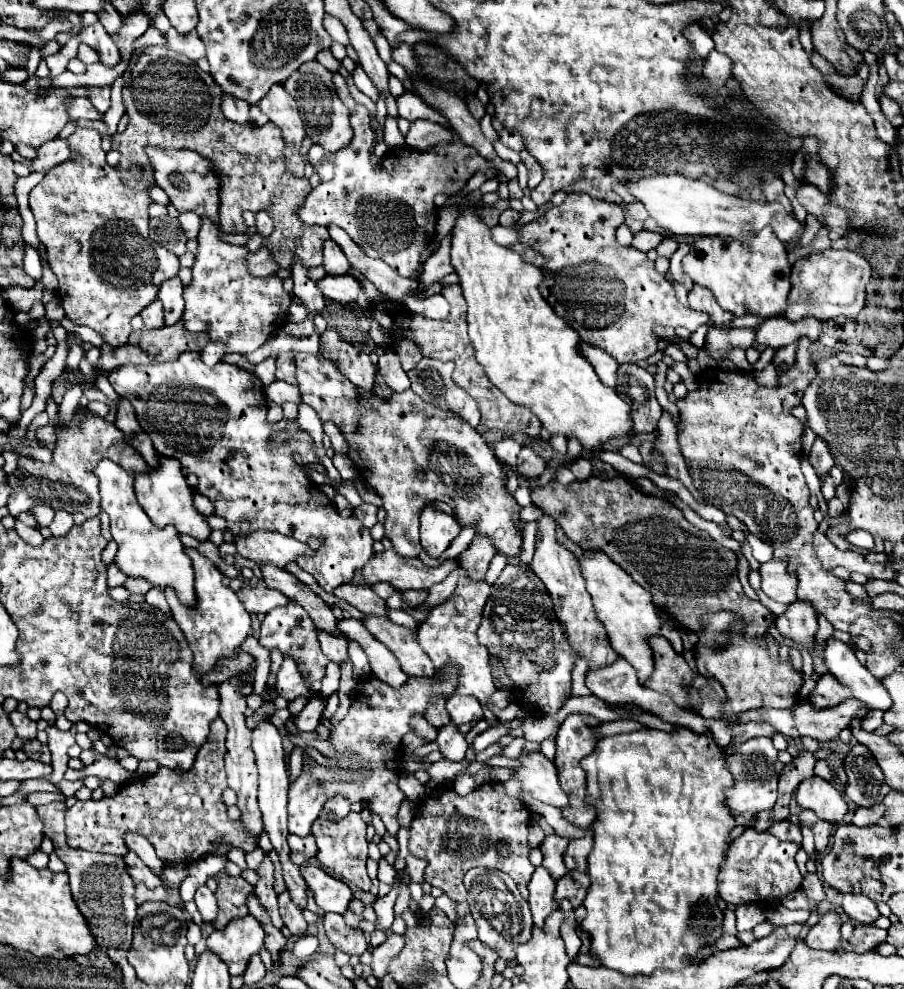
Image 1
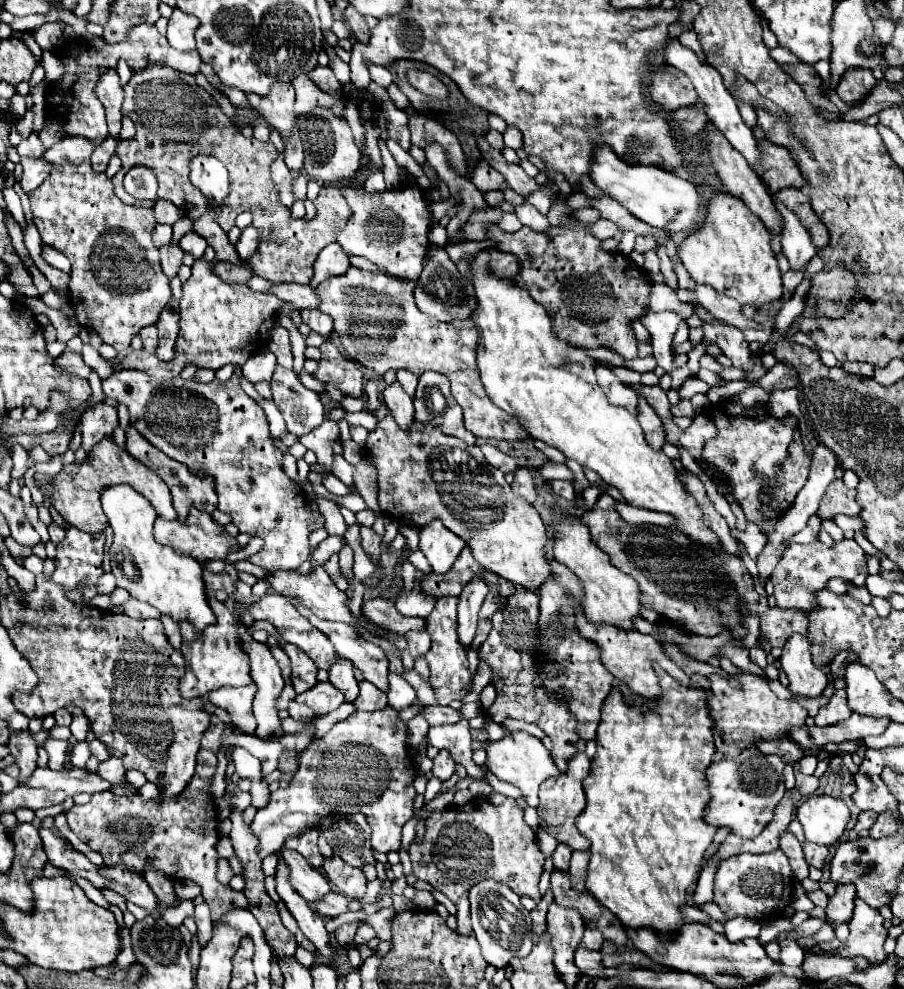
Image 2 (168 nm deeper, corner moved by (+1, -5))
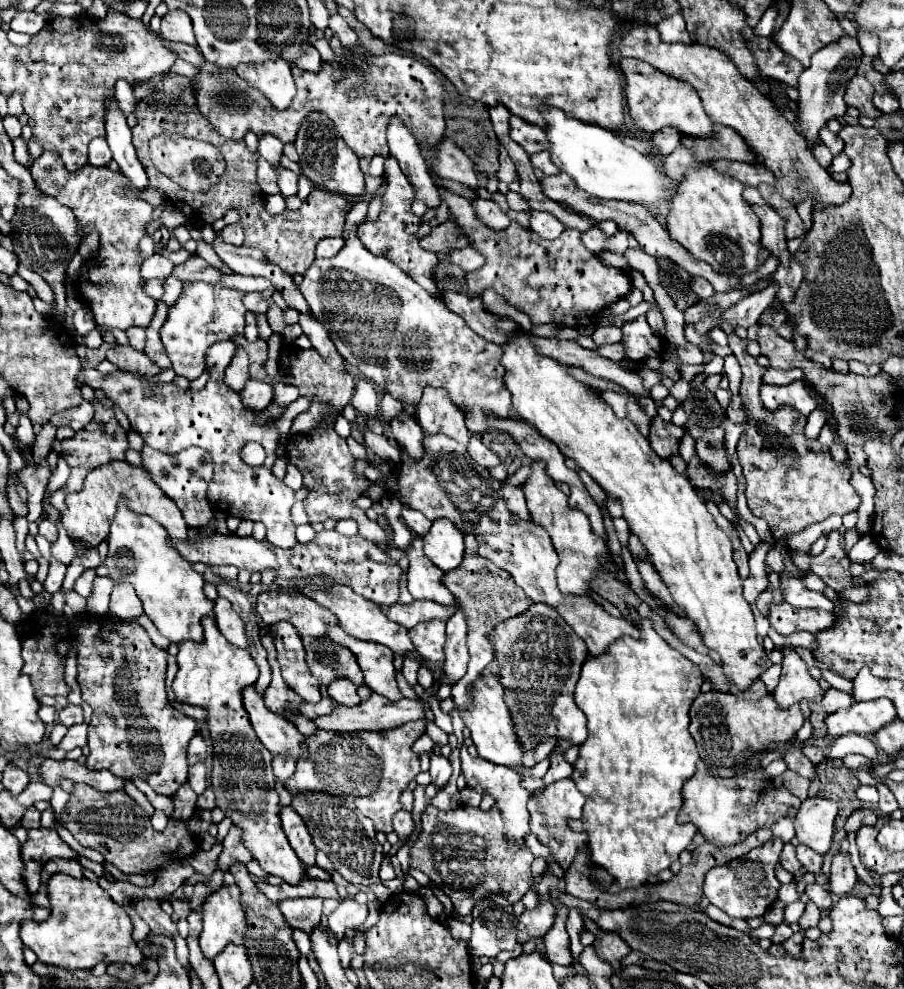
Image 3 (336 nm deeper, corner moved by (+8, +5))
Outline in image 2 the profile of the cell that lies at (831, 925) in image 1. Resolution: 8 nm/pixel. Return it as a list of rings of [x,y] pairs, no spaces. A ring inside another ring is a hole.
[[[852,883],[848,885],[838,885],[836,893],[830,897],[828,907],[826,907],[826,923],[830,927],[838,927],[848,923],[848,919],[852,917],[852,909],[854,909],[854,899],[856,899],[856,889]]]

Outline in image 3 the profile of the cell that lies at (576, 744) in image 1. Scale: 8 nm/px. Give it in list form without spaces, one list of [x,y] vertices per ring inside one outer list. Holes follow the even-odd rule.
[[[563,779],[563,781],[549,785],[543,793],[533,795],[533,799],[527,805],[527,809],[531,813],[531,833],[543,845],[549,847],[549,851],[553,853],[553,857],[561,865],[561,869],[567,869],[579,851],[587,851],[585,841],[589,841],[589,837],[585,837],[585,833],[575,833],[569,829],[571,819],[581,819],[583,805],[585,805],[585,797],[579,793],[573,779]]]

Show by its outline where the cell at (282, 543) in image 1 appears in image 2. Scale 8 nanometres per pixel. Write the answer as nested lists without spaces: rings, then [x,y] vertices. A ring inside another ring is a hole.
[[[316,567],[316,569],[312,569],[308,575],[302,575],[302,573],[296,571],[296,569],[292,569],[292,571],[270,571],[270,573],[264,577],[264,581],[266,581],[276,593],[280,593],[280,595],[284,595],[284,597],[300,597],[302,603],[308,605],[320,619],[326,619],[326,621],[342,621],[342,623],[360,627],[364,633],[372,633],[372,631],[366,631],[366,627],[364,627],[366,621],[356,621],[356,619],[350,615],[348,607],[344,605],[346,593],[340,591],[340,589],[334,585],[334,581],[332,581],[330,575],[324,571],[324,567]]]

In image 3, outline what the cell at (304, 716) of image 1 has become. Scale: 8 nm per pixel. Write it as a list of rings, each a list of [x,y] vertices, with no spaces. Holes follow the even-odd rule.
[[[273,757],[273,773],[277,777],[277,781],[285,783],[293,773],[295,773],[295,761],[293,759],[285,759],[285,757]]]

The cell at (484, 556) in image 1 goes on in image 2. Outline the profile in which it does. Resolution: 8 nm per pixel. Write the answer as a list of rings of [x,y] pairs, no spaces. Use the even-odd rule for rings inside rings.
[[[480,575],[472,579],[470,583],[464,585],[460,593],[460,603],[458,603],[458,635],[460,643],[468,647],[474,639],[476,633],[476,621],[478,621],[478,611],[484,603],[484,597],[488,593],[488,585]]]

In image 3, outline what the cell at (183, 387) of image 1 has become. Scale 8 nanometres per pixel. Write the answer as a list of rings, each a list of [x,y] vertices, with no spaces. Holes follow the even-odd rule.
[[[221,341],[209,347],[209,381],[205,389],[197,393],[181,391],[173,383],[163,383],[155,389],[149,389],[145,377],[127,371],[101,375],[97,369],[83,369],[81,373],[77,373],[77,387],[81,389],[83,385],[89,385],[95,391],[103,391],[129,417],[133,431],[137,431],[149,447],[161,453],[179,453],[181,449],[187,449],[191,445],[205,449],[211,455],[215,467],[213,479],[209,481],[209,503],[227,515],[261,521],[267,527],[267,541],[275,547],[289,549],[297,543],[295,525],[289,513],[291,505],[295,503],[295,491],[271,473],[271,465],[277,459],[275,447],[279,443],[279,435],[271,429],[273,421],[255,425],[257,411],[247,409],[241,403],[239,393],[227,389],[227,385],[223,383],[225,369],[231,363],[233,355],[235,345],[231,341]],[[247,441],[257,441],[263,445],[267,459],[261,467],[249,467],[239,457],[239,451]]]

